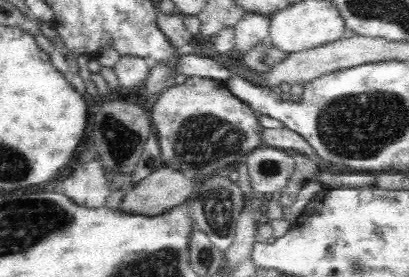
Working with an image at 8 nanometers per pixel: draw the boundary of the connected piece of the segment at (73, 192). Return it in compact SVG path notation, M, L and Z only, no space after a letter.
M98 156L90 162L74 166L70 178L62 182L62 193L76 206L82 208L100 208L109 195L108 183L104 177L103 162Z

